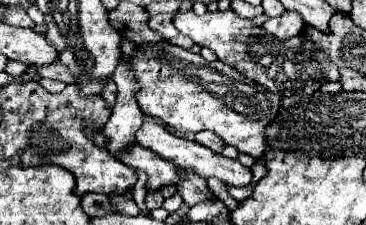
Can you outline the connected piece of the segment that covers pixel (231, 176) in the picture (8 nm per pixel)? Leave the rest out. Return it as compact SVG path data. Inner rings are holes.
M145 119L145 121L143 121L141 129L135 133L135 143L139 143L141 147L145 147L145 149L157 153L159 157L163 157L163 159L167 159L167 161L179 165L181 169L185 169L185 171L189 171L189 173L195 173L195 175L199 175L199 177L205 177L205 179L209 179L209 177L219 177L219 179L225 181L227 185L235 185L235 187L245 187L245 185L251 183L251 169L243 167L243 165L239 163L239 159L227 159L227 157L223 157L223 155L219 155L219 153L211 153L207 147L199 145L199 143L193 141L193 139L177 137L177 135L169 133L161 123L157 123L157 121L153 121L153 119Z

